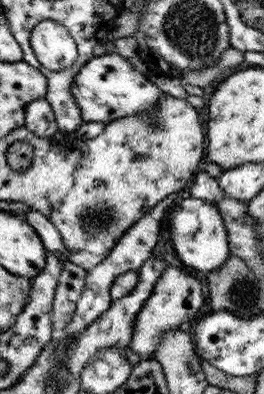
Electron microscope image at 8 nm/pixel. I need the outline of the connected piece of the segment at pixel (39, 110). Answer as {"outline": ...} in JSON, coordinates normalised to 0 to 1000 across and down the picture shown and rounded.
{"outline":[[[178,251],[117,254],[95,274],[95,292],[91,325],[125,340],[182,355],[220,335],[208,289]]]}

